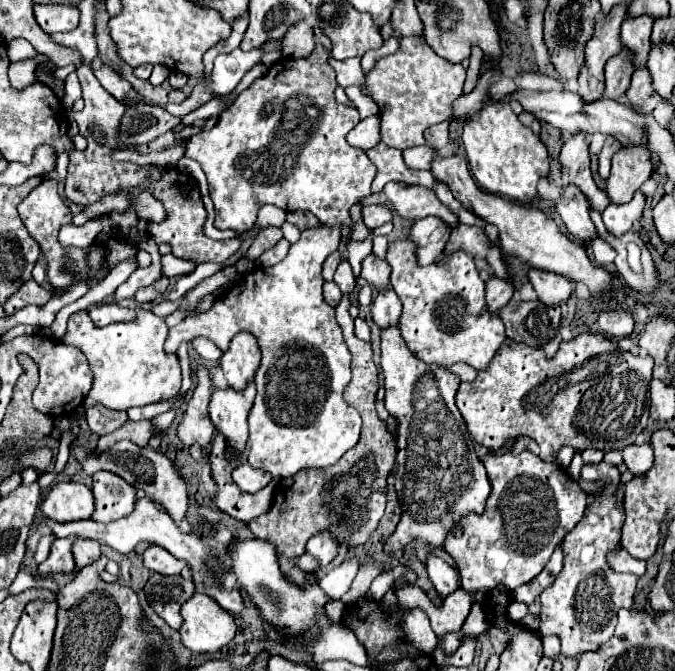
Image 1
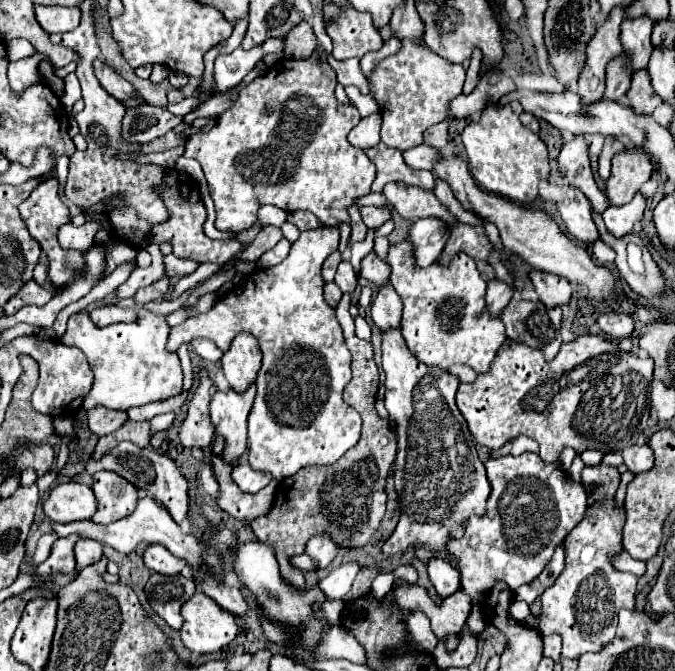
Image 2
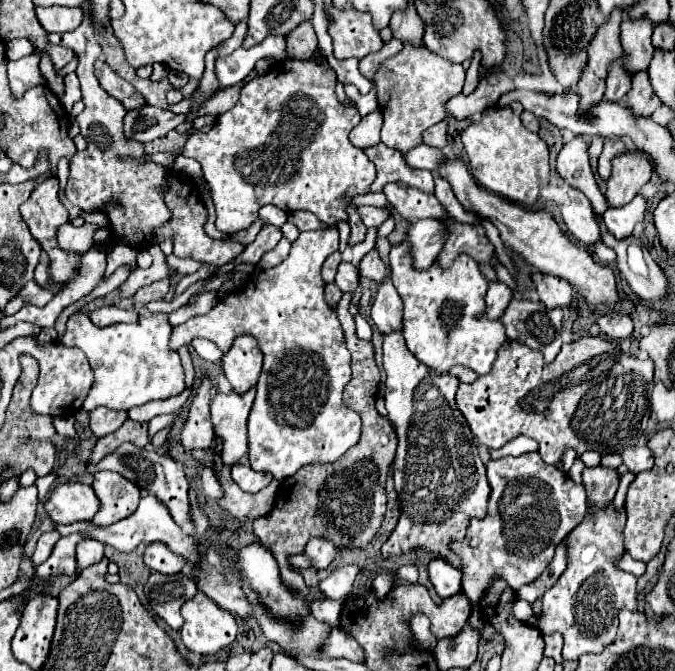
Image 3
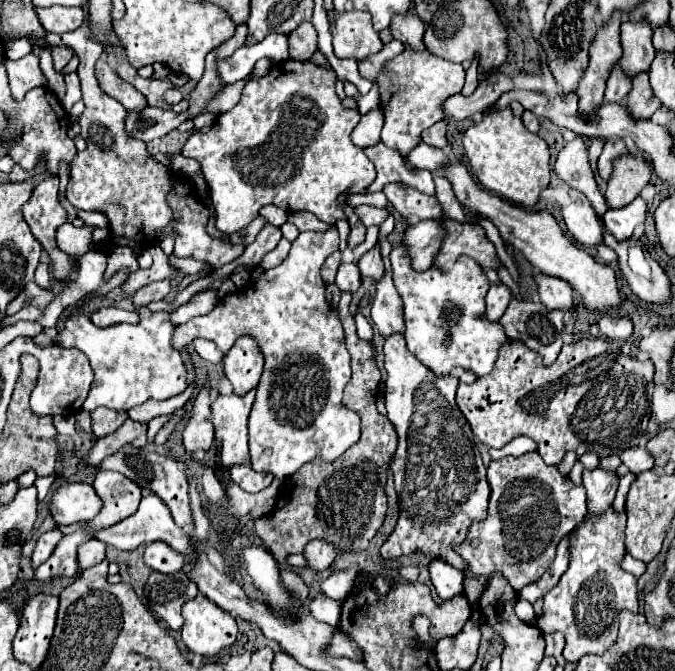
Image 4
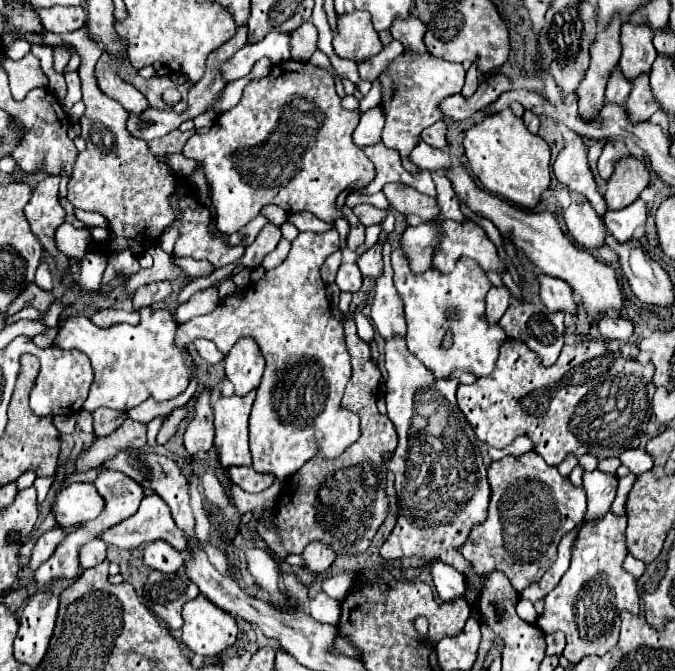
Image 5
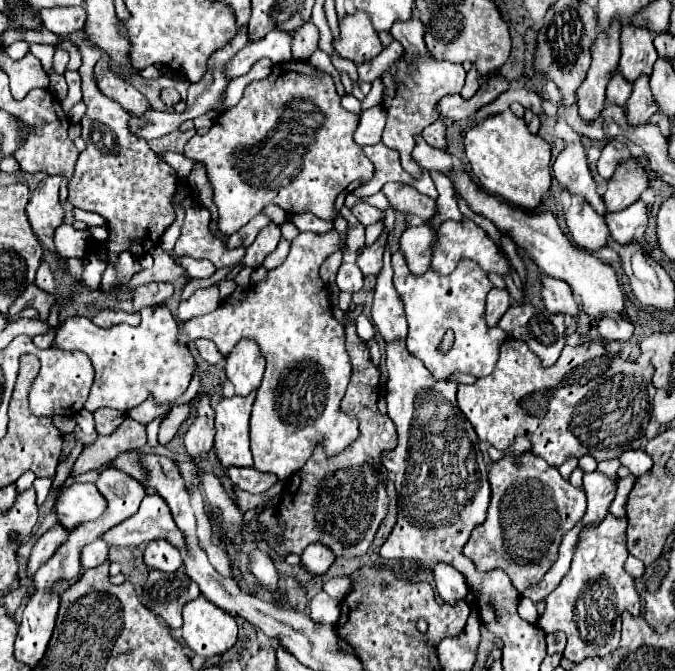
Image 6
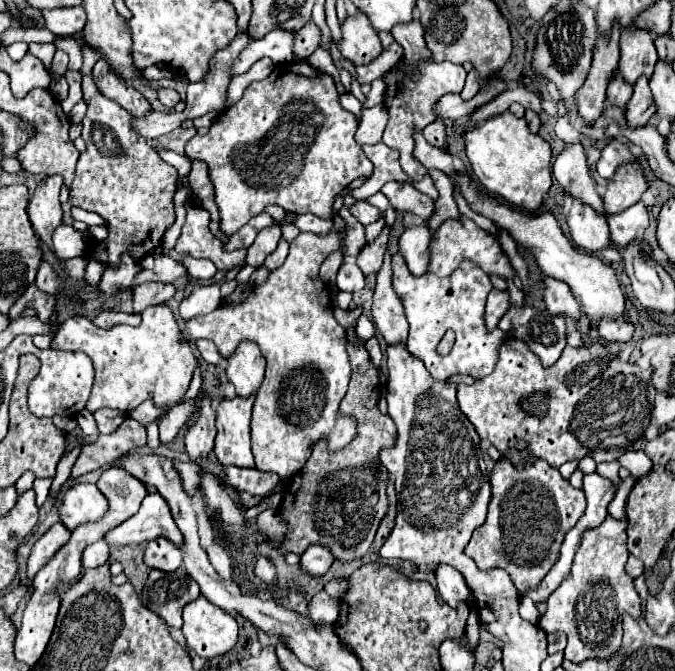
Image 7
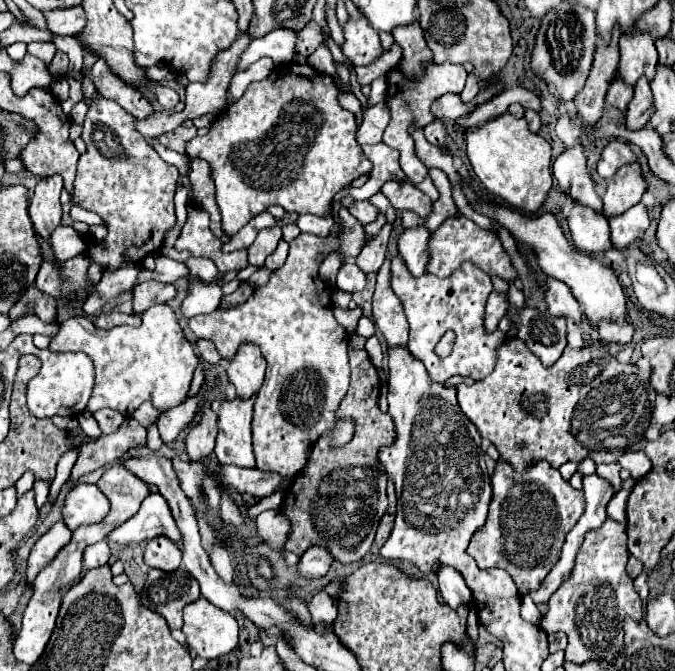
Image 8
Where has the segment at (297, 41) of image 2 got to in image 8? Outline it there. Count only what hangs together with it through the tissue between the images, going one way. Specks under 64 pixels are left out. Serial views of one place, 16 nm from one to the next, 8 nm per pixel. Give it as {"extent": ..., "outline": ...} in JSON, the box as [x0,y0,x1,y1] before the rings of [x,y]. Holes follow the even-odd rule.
{"extent":[298,20,324,56],"outline":[[[312,20],[298,32],[298,54],[310,56],[324,42],[322,28]]]}

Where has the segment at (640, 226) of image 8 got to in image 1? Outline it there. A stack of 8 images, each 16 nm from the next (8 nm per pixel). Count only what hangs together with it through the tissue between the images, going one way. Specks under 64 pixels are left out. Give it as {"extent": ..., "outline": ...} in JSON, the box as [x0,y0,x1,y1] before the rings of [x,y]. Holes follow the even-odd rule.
{"extent":[604,192,646,236],"outline":[[[636,192],[636,196],[628,202],[628,204],[610,204],[604,212],[604,224],[608,228],[608,232],[612,232],[614,236],[622,236],[624,232],[630,232],[634,222],[638,222],[642,218],[646,206],[646,198],[642,196],[642,192]]]}

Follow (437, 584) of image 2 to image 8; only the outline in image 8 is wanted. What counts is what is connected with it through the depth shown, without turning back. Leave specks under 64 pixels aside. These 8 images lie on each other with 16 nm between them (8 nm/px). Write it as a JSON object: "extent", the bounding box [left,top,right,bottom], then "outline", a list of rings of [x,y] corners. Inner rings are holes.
{"extent":[438,566,472,610],"outline":[[[446,566],[438,570],[438,590],[444,598],[444,602],[456,610],[460,606],[468,606],[472,602],[472,592],[466,586],[464,578],[460,576],[458,570]]]}

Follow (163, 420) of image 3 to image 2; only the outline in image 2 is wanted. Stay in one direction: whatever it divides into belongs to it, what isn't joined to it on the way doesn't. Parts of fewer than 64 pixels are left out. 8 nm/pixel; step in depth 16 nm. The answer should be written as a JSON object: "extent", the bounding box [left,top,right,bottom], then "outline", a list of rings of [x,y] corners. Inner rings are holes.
{"extent":[150,414,176,436],"outline":[[[162,414],[150,420],[150,434],[154,436],[158,430],[164,430],[168,424],[172,424],[172,420],[176,418],[176,414]]]}

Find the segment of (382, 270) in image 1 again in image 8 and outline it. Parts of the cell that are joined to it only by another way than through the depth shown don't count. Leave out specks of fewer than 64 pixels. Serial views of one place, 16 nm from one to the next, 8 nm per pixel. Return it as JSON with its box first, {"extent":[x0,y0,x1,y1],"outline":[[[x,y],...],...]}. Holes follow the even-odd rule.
{"extent":[356,222,392,274],"outline":[[[386,222],[376,236],[366,238],[366,244],[364,244],[362,252],[356,258],[356,264],[360,266],[362,272],[368,274],[368,272],[378,272],[380,270],[380,266],[384,262],[384,256],[386,256],[386,244],[388,244],[390,230],[392,230],[392,224]]]}

